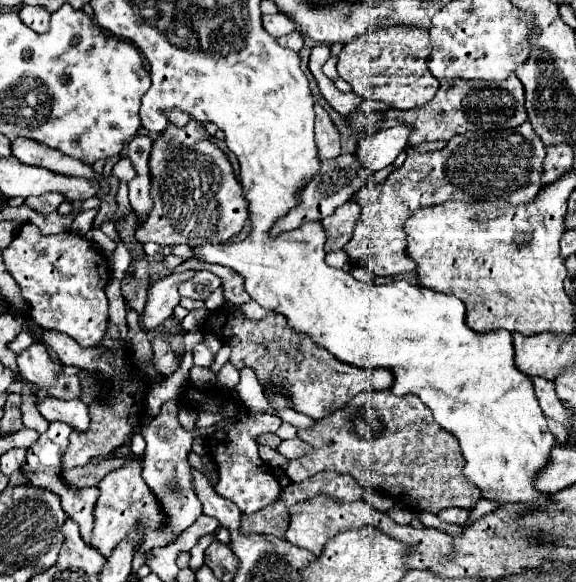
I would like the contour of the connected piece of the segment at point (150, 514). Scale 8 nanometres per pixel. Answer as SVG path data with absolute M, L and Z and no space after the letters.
M132 460L126 466L106 474L104 480L98 484L100 498L96 500L94 506L94 530L90 536L90 546L98 550L104 558L108 558L110 550L114 550L114 546L122 538L126 538L134 522L138 522L138 526L142 526L144 532L150 530L150 526L162 524L162 514L158 514L158 502L154 502L154 494L150 494L150 488L142 482L140 470L142 460Z

